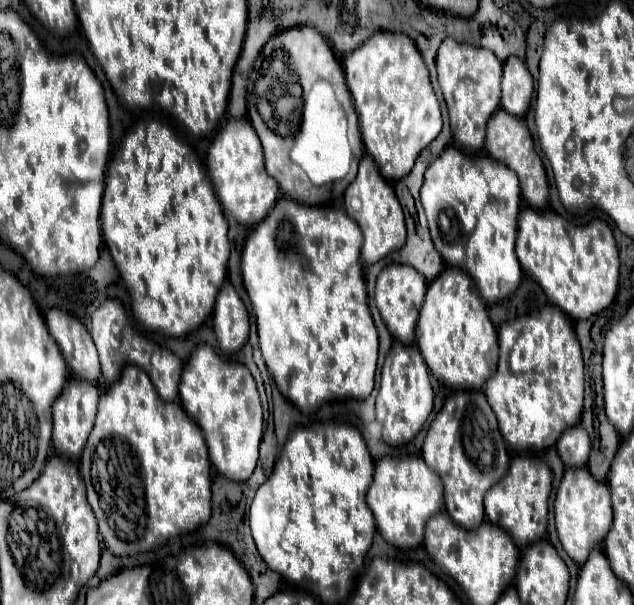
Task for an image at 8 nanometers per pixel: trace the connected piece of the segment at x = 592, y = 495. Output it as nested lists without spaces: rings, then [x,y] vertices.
[[[567,468],[561,480],[561,486],[557,490],[555,498],[555,524],[557,534],[561,540],[563,550],[581,566],[591,548],[599,546],[603,542],[603,536],[607,534],[607,528],[611,528],[611,490],[607,488],[607,482],[595,480],[587,468]]]

